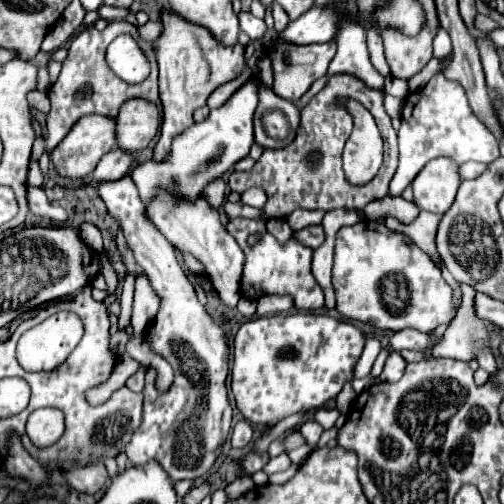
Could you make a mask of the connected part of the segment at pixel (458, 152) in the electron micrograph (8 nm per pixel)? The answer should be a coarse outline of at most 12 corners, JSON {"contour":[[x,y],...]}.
{"contour":[[442,72],[404,100],[400,164],[434,158],[494,162],[500,146]]}

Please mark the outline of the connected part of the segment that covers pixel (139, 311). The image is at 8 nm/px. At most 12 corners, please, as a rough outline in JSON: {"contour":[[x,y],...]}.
{"contour":[[138,274],[132,320],[136,338],[160,308],[146,274]]}

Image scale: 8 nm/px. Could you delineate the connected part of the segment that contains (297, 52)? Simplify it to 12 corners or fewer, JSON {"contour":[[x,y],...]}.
{"contour":[[290,44],[266,50],[272,90],[296,102],[328,72],[336,44]]}

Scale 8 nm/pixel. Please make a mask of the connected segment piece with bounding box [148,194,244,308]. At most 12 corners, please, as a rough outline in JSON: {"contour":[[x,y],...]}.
{"contour":[[204,198],[150,204],[154,226],[204,266],[220,302],[240,300],[244,252]]}

